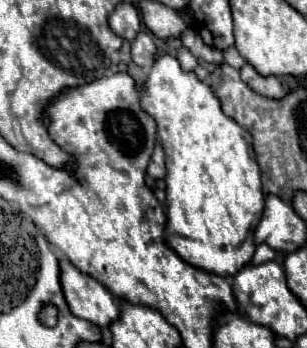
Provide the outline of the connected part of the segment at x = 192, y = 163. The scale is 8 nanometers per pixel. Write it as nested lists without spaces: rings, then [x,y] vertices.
[[[156,56],[152,70],[140,90],[140,106],[156,120],[160,144],[166,154],[166,242],[178,252],[182,260],[218,276],[232,276],[246,264],[256,250],[254,230],[264,210],[264,194],[260,182],[260,168],[252,154],[252,136],[222,112],[214,88],[200,80],[194,72],[180,68],[176,56]]]

